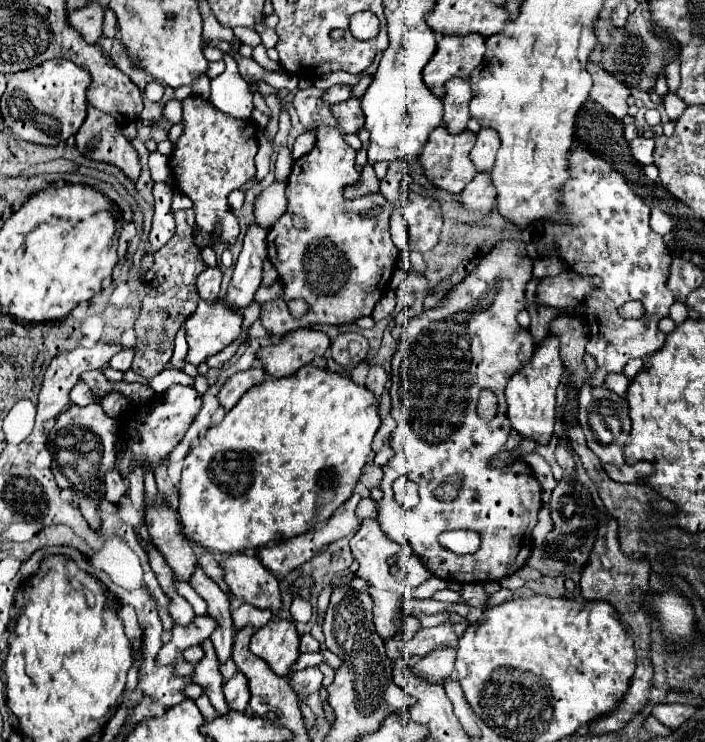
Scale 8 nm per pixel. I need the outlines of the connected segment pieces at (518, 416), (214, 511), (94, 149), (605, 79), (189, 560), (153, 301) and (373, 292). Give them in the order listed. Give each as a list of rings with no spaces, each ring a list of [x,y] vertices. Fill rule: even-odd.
[[[548,334],[548,338],[536,346],[524,370],[514,374],[506,384],[508,418],[514,430],[518,430],[526,438],[534,438],[540,444],[546,444],[550,440],[556,422],[556,388],[562,382],[562,376],[564,366],[558,354],[558,338],[554,338],[554,334]]]
[[[314,364],[302,366],[294,376],[288,378],[266,378],[262,384],[250,388],[240,402],[224,416],[222,424],[212,426],[206,436],[190,450],[190,454],[184,458],[184,468],[182,468],[182,480],[180,480],[180,502],[178,502],[178,512],[180,512],[180,522],[186,534],[190,538],[212,550],[212,552],[222,552],[222,554],[234,554],[242,550],[256,550],[268,544],[276,544],[280,540],[288,540],[292,536],[298,536],[312,528],[318,522],[326,522],[334,510],[352,496],[354,486],[358,484],[362,476],[362,468],[366,466],[370,454],[372,454],[372,440],[376,430],[380,428],[380,414],[378,414],[378,400],[366,386],[356,384],[352,378],[342,376],[338,372],[330,372],[326,368],[318,368]]]
[[[88,106],[88,116],[76,134],[76,146],[88,158],[116,164],[134,182],[140,176],[134,146],[122,136],[118,122],[94,106]]]
[[[594,62],[588,64],[588,72],[594,80],[594,86],[590,90],[590,100],[598,102],[614,118],[622,120],[622,116],[628,114],[630,88],[626,88],[618,78],[614,78],[614,74],[606,72],[602,66]]]
[[[158,498],[156,506],[146,506],[146,528],[152,544],[162,550],[168,566],[180,580],[188,580],[194,574],[196,554],[180,534],[180,522],[176,510]]]
[[[176,210],[176,234],[154,254],[154,266],[146,272],[144,288],[146,296],[142,300],[140,316],[134,324],[138,342],[136,342],[136,356],[132,362],[132,370],[144,378],[152,378],[162,372],[174,352],[174,336],[186,316],[198,306],[198,288],[194,286],[198,274],[206,268],[200,246],[192,238],[194,226],[194,210]]]
[[[316,126],[314,134],[314,150],[298,158],[292,166],[292,174],[288,176],[288,208],[268,232],[268,258],[284,284],[284,300],[274,300],[262,306],[262,324],[270,334],[276,336],[284,336],[290,330],[306,328],[310,324],[350,324],[360,316],[370,316],[374,304],[384,296],[384,292],[390,290],[390,280],[398,266],[398,248],[392,242],[388,224],[394,212],[394,204],[388,202],[380,192],[364,194],[356,200],[346,200],[342,196],[342,188],[360,182],[360,172],[354,170],[356,150],[342,140],[342,132],[336,126]],[[372,206],[382,206],[382,212],[374,218],[362,218],[360,212]],[[296,298],[308,302],[310,306],[310,310],[300,318],[294,318],[286,306],[288,300]]]

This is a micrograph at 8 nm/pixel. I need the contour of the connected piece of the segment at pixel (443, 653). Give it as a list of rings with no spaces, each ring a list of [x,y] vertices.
[[[442,646],[438,650],[432,650],[420,664],[418,672],[426,678],[444,682],[446,678],[454,676],[454,660],[456,660],[456,648],[454,646]]]

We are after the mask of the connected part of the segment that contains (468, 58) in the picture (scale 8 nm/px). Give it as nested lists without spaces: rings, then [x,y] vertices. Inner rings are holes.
[[[482,34],[466,36],[444,36],[430,62],[424,66],[424,82],[438,96],[444,82],[452,76],[468,78],[470,72],[482,62],[486,52],[486,38]]]

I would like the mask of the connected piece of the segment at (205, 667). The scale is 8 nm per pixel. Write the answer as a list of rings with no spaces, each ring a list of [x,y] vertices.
[[[210,640],[200,644],[204,650],[204,658],[196,664],[196,672],[194,672],[194,682],[204,686],[206,696],[210,698],[212,706],[216,708],[218,714],[228,714],[230,708],[226,706],[224,694],[222,694],[222,674],[218,670],[218,660],[216,660],[216,652]]]

